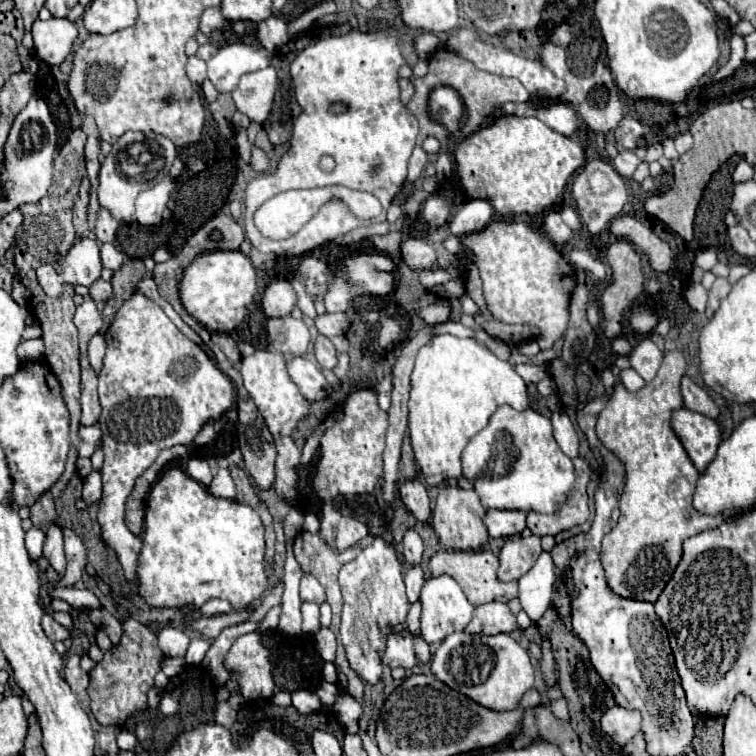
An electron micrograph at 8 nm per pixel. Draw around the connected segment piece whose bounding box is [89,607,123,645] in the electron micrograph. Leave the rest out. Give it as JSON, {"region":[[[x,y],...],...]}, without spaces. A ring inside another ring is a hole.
{"region":[[[105,607],[93,609],[93,611],[89,611],[89,619],[91,619],[91,623],[97,629],[101,629],[101,631],[105,631],[109,635],[109,639],[113,641],[113,645],[117,645],[121,641],[121,637],[123,637],[121,621],[111,611],[107,611]]]}

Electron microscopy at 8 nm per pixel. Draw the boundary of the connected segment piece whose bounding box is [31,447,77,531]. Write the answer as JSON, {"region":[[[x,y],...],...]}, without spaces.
{"region":[[[75,447],[69,451],[67,467],[65,467],[65,473],[59,477],[59,481],[53,483],[51,489],[47,489],[31,507],[31,521],[33,521],[33,525],[39,525],[43,531],[47,531],[47,527],[55,521],[55,499],[61,495],[69,477],[75,473],[75,461],[77,461],[75,451],[77,451]]]}

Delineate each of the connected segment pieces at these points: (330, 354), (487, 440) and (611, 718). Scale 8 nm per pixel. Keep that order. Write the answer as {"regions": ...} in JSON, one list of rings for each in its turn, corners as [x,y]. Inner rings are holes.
{"regions":[[[[319,335],[313,339],[313,355],[319,361],[321,367],[325,369],[333,369],[337,365],[337,357],[335,357],[335,345],[331,343],[329,337]]],[[[509,405],[499,407],[489,425],[479,431],[463,451],[463,475],[475,485],[475,491],[485,509],[517,509],[539,513],[555,513],[575,481],[571,459],[559,449],[557,441],[553,439],[551,421],[533,409],[515,411]]],[[[613,707],[611,711],[605,711],[601,719],[603,731],[615,739],[621,747],[625,747],[633,735],[641,729],[641,715],[635,709],[623,709],[623,707]]]]}

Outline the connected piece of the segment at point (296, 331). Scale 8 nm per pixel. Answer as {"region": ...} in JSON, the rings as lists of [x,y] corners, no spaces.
{"region":[[[293,317],[269,319],[267,333],[273,347],[281,351],[285,357],[295,357],[295,355],[303,357],[309,351],[311,337],[301,319],[293,319]]]}

